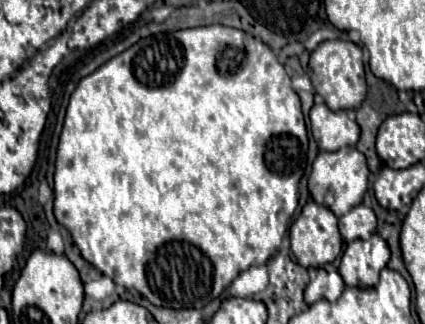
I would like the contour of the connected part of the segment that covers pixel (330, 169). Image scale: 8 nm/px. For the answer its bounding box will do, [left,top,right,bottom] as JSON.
[309,146,369,218]

